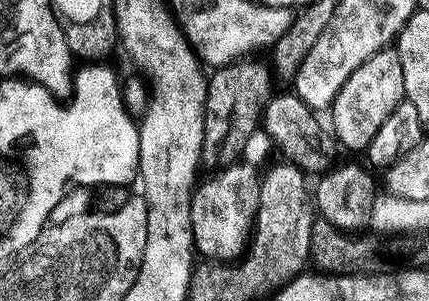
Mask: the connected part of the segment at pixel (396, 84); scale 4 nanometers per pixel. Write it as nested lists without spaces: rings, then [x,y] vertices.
[[[396,48],[381,49],[363,67],[351,71],[351,79],[341,81],[336,86],[337,94],[333,100],[333,133],[349,149],[368,150],[371,139],[375,139],[379,127],[383,127],[387,115],[405,100],[403,87],[403,63],[399,63]]]

